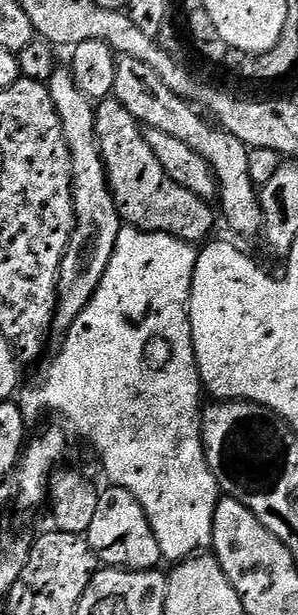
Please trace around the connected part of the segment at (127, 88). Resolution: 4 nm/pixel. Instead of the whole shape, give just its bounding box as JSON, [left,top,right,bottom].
[114,56,263,238]

